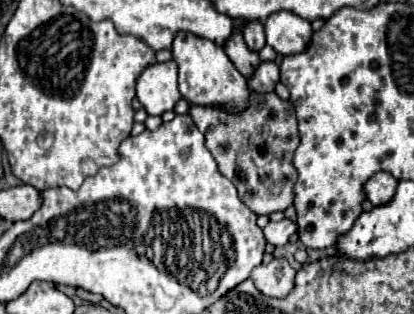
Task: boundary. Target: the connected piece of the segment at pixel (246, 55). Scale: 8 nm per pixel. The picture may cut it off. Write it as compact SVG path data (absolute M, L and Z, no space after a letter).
M234 29L232 35L226 39L224 51L226 51L228 59L234 63L234 67L236 67L244 77L252 75L252 71L254 71L254 69L258 67L258 63L260 63L258 53L252 51L252 49L246 45L240 29Z

